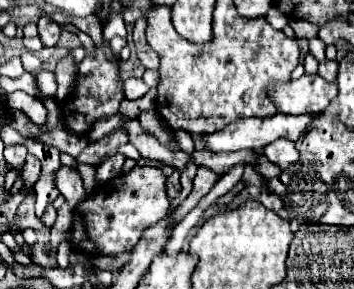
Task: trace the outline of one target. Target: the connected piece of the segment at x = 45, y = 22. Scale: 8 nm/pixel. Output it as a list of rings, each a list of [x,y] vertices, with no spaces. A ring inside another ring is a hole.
[[[41,16],[39,22],[39,38],[45,46],[55,46],[55,42],[59,40],[59,34],[61,34],[61,26],[57,22],[53,22],[49,16]]]

